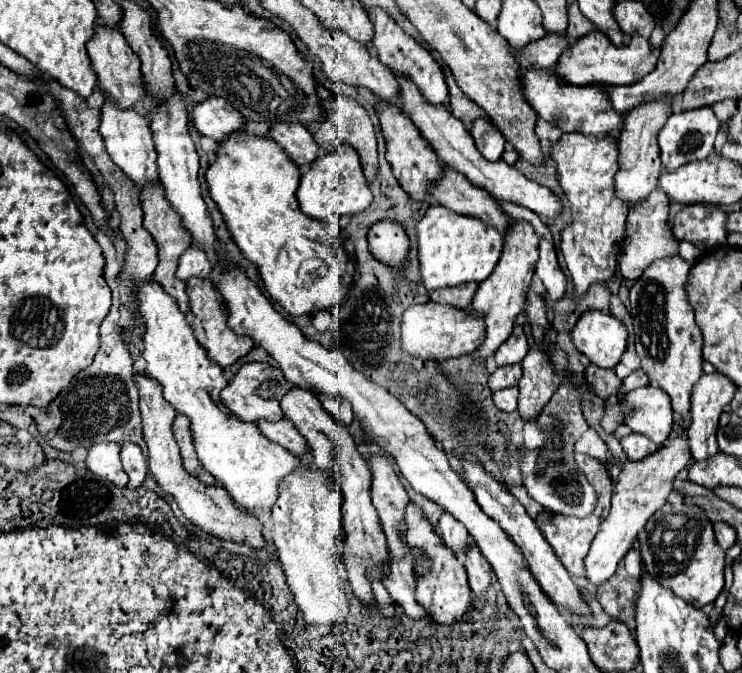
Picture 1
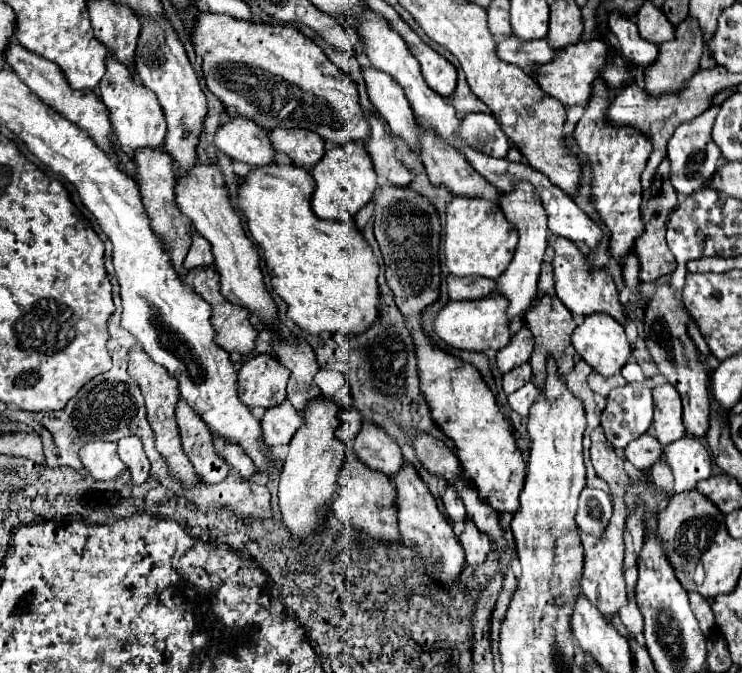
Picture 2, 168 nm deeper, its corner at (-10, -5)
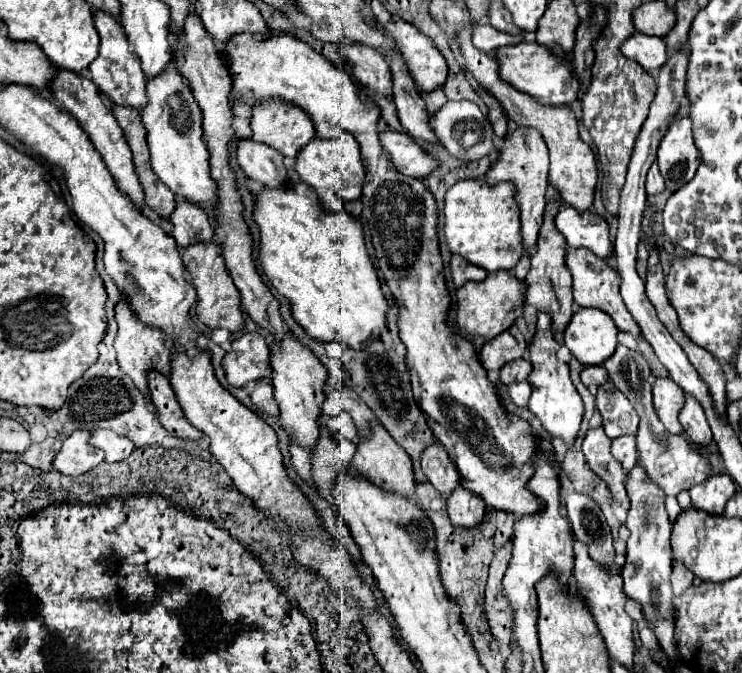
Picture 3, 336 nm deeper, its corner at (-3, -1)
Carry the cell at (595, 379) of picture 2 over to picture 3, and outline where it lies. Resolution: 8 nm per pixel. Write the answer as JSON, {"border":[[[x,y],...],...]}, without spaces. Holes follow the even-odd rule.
{"border":[[[591,365],[591,367],[585,367],[583,371],[581,371],[581,381],[583,381],[583,385],[603,385],[603,383],[607,383],[609,381],[609,377],[607,377],[607,371],[605,371],[605,367],[603,365]]]}

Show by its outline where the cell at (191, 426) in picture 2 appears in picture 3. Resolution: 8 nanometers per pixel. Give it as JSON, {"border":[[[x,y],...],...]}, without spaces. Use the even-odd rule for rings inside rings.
{"border":[[[155,369],[147,371],[147,387],[149,387],[149,395],[151,395],[151,403],[155,407],[155,413],[161,421],[161,425],[171,435],[179,435],[183,439],[201,437],[201,433],[185,419],[185,415],[175,399],[175,393],[171,391],[171,383],[165,375],[161,375]]]}

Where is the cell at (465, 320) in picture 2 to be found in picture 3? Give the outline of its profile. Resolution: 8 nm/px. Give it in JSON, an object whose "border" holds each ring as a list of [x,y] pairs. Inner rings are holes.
{"border":[[[501,269],[489,273],[483,281],[471,281],[457,289],[457,325],[461,331],[469,335],[481,335],[487,341],[495,335],[507,331],[517,317],[523,315],[523,301],[525,301],[527,283],[511,275],[509,271]]]}

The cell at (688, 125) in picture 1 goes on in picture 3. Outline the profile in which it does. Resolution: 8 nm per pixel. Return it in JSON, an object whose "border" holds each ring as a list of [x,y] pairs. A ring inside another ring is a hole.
{"border":[[[689,119],[675,121],[667,129],[657,151],[657,165],[665,181],[665,189],[675,193],[679,187],[691,181],[699,163],[701,155],[693,143],[691,121]]]}

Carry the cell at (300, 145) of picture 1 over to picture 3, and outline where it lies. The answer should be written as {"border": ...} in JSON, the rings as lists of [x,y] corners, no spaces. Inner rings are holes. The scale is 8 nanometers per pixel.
{"border":[[[269,97],[269,99],[259,101],[259,103],[253,105],[251,131],[253,131],[253,141],[265,143],[265,145],[277,149],[279,153],[283,153],[287,157],[295,157],[315,137],[313,123],[307,117],[307,113],[297,105],[275,99],[275,97]]]}

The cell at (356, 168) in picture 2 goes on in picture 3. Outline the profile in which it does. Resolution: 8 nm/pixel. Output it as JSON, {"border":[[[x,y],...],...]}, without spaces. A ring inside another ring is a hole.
{"border":[[[349,131],[333,139],[311,139],[295,157],[293,169],[303,183],[315,189],[323,207],[331,213],[343,211],[345,201],[355,201],[361,197],[361,189],[365,181],[365,167],[361,161],[359,143]]]}

